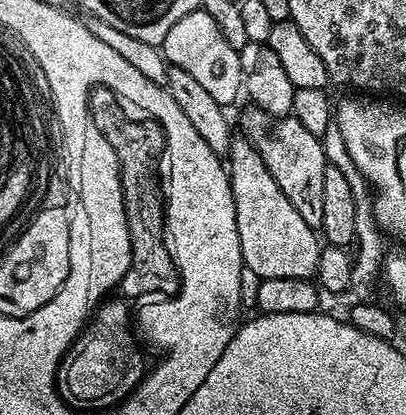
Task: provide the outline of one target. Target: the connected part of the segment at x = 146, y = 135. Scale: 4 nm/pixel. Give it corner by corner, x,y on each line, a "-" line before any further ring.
96,86
91,90
88,108
96,127
107,137
119,161
128,236
131,237
131,266
121,280
121,293
127,299
173,296
182,287
182,277
174,257
168,252
164,186
158,183
158,157
163,157
166,149
166,133
159,122
137,122
129,118
122,99
106,86

